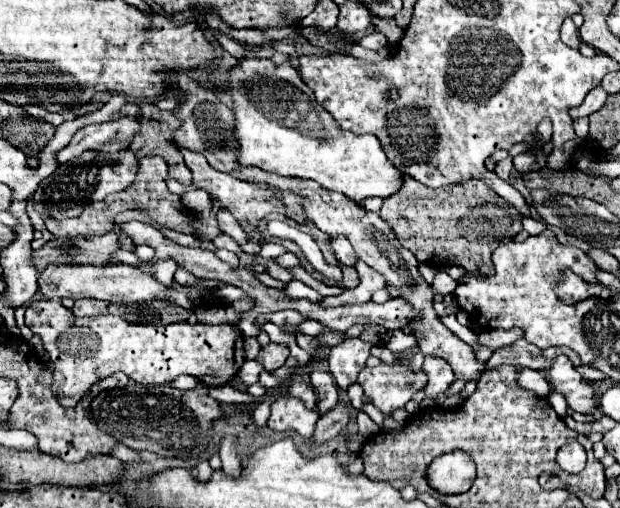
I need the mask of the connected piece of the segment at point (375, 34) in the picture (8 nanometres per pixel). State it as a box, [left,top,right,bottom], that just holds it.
[358,31,388,51]

